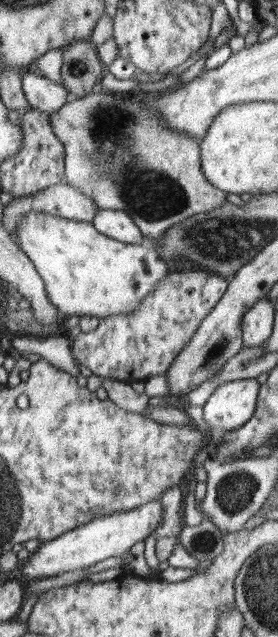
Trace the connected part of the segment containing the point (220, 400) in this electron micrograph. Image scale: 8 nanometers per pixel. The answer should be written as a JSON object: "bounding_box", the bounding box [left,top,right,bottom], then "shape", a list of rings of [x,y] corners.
{"bounding_box":[203,378,259,434],"shape":[[[256,378],[219,385],[203,407],[203,417],[208,429],[222,434],[242,427],[255,412],[258,393],[259,384]]]}

